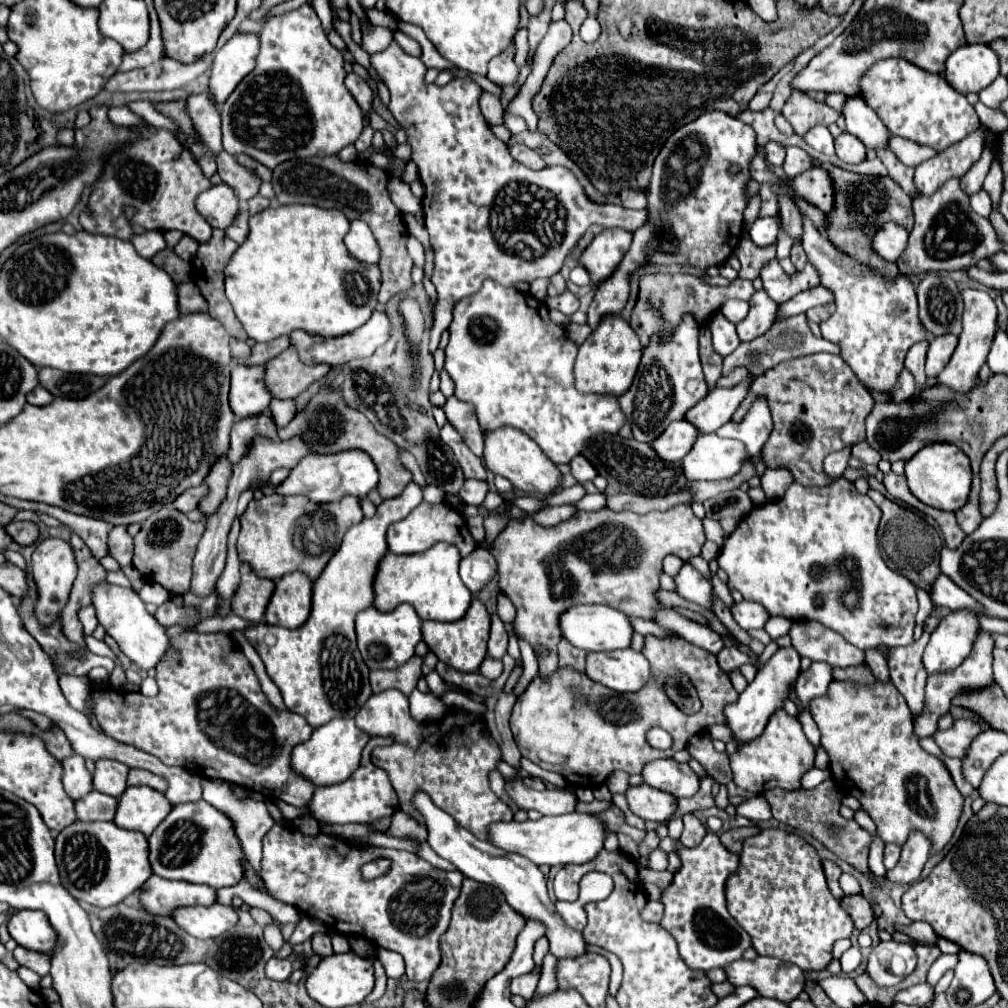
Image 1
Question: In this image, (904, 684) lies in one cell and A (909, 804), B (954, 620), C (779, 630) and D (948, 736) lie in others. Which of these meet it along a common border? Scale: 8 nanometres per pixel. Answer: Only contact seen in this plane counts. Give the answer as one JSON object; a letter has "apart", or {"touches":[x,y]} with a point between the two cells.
{"A":{"touches":[903,697]},"B":{"touches":[923,654]},"C":"apart","D":"apart"}

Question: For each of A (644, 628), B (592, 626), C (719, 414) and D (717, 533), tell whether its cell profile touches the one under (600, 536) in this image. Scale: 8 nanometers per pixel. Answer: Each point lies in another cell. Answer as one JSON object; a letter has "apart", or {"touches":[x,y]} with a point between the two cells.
{"A":{"touches":[640,617]},"B":{"touches":[588,604]},"C":"apart","D":{"touches":[703,529]}}

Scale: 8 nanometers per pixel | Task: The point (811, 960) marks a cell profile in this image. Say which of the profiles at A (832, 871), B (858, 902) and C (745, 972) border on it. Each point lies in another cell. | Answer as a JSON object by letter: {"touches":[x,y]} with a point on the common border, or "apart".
{"A":{"touches":[827,884]},"B":{"touches":[847,913]},"C":{"touches":[782,961]}}

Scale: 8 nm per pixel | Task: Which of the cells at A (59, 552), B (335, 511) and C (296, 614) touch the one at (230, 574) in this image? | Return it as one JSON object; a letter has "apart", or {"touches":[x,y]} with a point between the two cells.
{"A":"apart","B":{"touches":[237,540]},"C":"apart"}

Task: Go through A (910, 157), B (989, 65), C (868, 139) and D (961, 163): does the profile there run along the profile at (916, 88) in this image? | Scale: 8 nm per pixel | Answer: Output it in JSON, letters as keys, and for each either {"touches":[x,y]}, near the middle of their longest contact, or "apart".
{"A":{"touches":[915,142]},"B":{"touches":[951,86]},"C":{"touches":[876,114]},"D":{"touches":[960,140]}}

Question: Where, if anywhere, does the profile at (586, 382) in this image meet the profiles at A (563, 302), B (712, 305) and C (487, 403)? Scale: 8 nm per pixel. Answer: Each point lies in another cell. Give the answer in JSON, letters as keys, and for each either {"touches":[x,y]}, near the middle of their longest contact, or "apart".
{"A":"apart","B":{"touches":[636,333]},"C":{"touches":[587,392]}}

